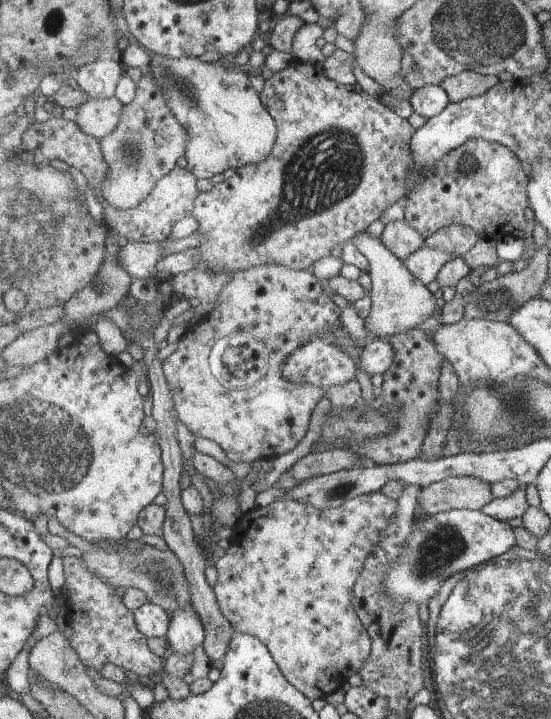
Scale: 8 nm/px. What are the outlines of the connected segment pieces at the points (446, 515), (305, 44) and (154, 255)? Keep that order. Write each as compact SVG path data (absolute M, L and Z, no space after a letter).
M453 509L427 516L415 525L405 558L395 570L383 578L383 591L391 592L393 603L406 601L429 604L450 576L492 561L507 554L516 544L516 530L507 522L485 514L482 510Z
M304 22L294 38L293 59L310 65L321 65L325 56L323 56L321 48L317 46L317 42L324 34L323 26L319 26L317 23Z
M126 242L120 250L120 263L133 278L144 279L148 272L158 272L157 261L161 260L161 247L159 242L133 243Z

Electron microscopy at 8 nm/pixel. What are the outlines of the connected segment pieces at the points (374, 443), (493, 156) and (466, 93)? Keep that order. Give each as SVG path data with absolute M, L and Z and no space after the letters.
M411 329L387 339L394 344L396 359L394 365L383 374L383 392L379 399L383 400L382 411L390 412L393 407L401 407L402 412L398 415L398 424L393 433L368 440L355 450L358 455L366 458L367 464L393 465L418 458L428 424L439 400L437 384L439 384L441 364L447 359L437 350L432 341L432 334L420 329Z
M482 138L468 140L439 161L435 170L424 179L424 184L408 194L405 201L404 219L424 238L436 234L439 229L456 224L472 226L483 239L498 240L505 236L517 237L525 241L526 253L524 256L529 256L534 245L534 222L525 218L525 210L527 210L527 206L530 206L529 177L528 174L525 174L521 161L518 154L507 145Z
M479 70L463 71L446 77L441 86L448 92L452 103L460 103L468 98L483 96L500 84L498 75L489 75Z

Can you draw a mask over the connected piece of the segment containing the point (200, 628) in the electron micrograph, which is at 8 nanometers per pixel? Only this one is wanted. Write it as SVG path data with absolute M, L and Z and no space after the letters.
M193 605L172 612L167 638L174 652L188 655L204 644L205 637L204 622Z

